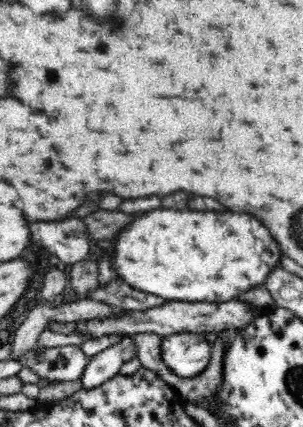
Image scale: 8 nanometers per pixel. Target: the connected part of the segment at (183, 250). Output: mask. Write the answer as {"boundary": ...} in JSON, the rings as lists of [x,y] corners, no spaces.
{"boundary":[[[154,209],[144,215],[138,215],[132,223],[126,223],[120,231],[116,231],[114,247],[106,257],[110,259],[110,269],[132,289],[140,293],[152,293],[166,301],[236,301],[240,293],[262,285],[272,271],[272,267],[282,259],[282,249],[270,239],[270,233],[262,229],[262,225],[254,217],[246,217],[246,213],[222,213],[222,217],[214,211],[176,211],[176,209]]]}

